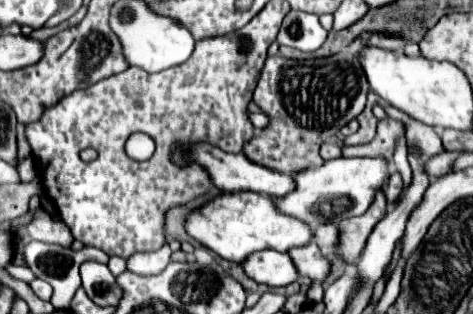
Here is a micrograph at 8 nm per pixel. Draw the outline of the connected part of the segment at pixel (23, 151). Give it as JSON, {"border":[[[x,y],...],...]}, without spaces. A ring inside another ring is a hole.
{"border":[[[18,124],[16,132],[18,132],[18,156],[16,156],[16,164],[18,164],[18,162],[22,162],[24,158],[28,158],[30,146],[28,146],[28,142],[26,142],[26,138],[24,138],[24,126],[22,126],[22,124]]]}

